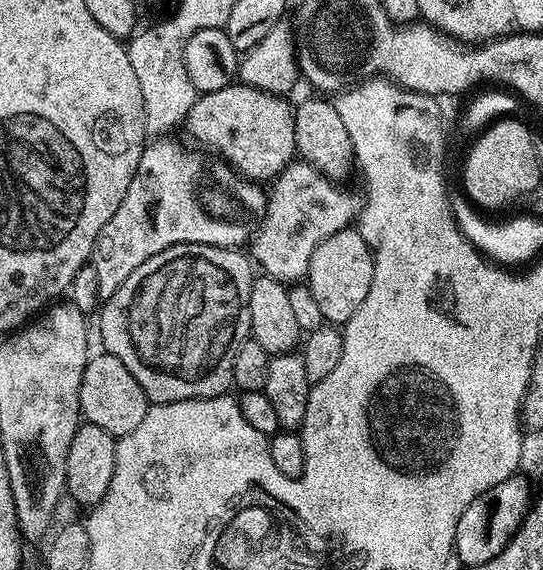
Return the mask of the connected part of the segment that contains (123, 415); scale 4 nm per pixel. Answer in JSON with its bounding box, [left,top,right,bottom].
[80,351,148,439]

